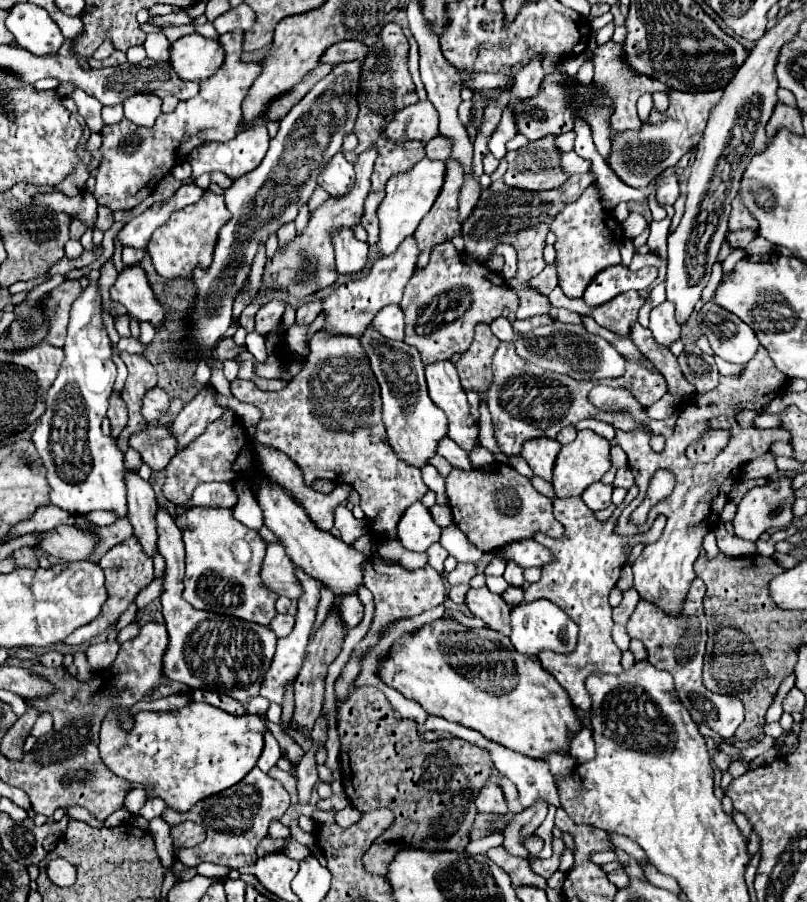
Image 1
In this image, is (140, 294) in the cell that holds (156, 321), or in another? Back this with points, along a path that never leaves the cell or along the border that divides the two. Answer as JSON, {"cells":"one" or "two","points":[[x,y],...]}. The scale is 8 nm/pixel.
{"cells":"one","points":[[148,307]]}

